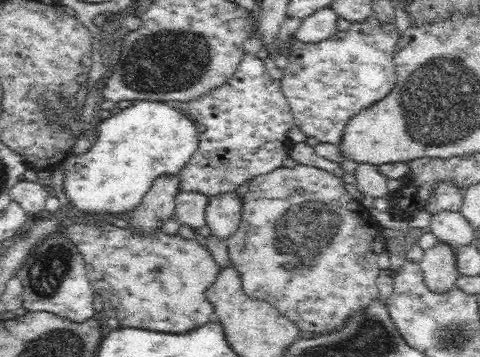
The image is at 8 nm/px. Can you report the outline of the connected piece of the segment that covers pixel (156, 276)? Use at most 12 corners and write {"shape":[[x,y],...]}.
{"shape":[[71,224],[102,314],[186,333],[213,320],[198,238]]}

